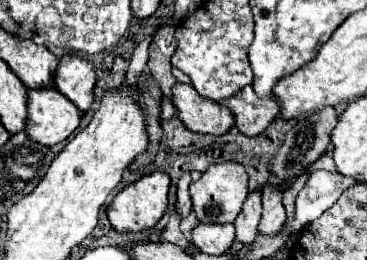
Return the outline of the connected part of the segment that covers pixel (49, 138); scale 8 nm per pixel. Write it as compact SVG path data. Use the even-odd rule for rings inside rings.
M56 88L28 90L26 134L38 144L54 146L66 140L80 124L82 112Z

